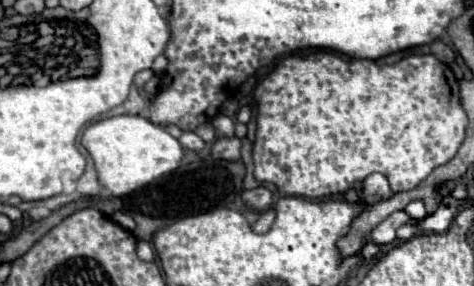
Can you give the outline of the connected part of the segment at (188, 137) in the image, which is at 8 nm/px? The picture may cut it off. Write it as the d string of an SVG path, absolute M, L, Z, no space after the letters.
M183 132L183 136L179 138L179 142L181 142L181 146L183 148L187 148L187 150L201 150L203 146L205 146L205 142L195 134L195 132Z

